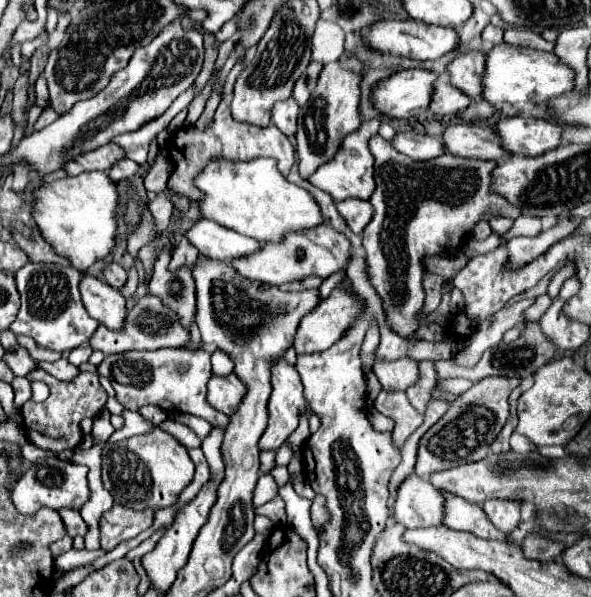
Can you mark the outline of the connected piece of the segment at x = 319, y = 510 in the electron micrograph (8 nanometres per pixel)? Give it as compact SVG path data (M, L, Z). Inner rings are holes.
M317 495L313 499L313 505L311 505L311 519L313 519L313 527L317 533L321 533L323 529L323 523L329 521L329 511L325 509L325 497Z

